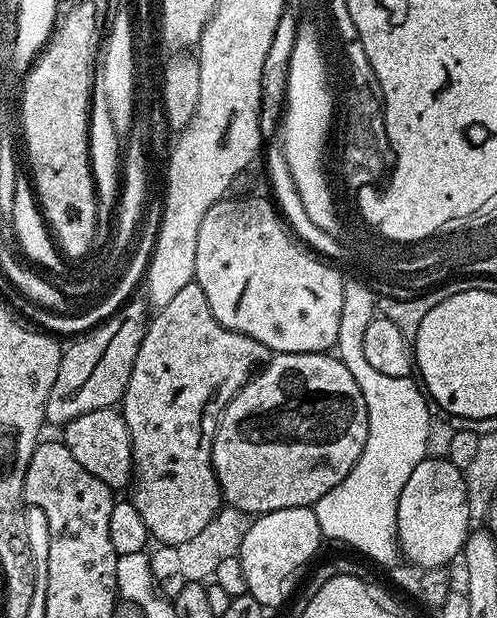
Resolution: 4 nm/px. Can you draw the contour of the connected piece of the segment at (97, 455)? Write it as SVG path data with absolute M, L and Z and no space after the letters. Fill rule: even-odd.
M113 408L89 411L65 424L63 432L65 447L69 449L71 456L75 456L75 460L79 460L79 464L83 464L83 468L87 468L87 472L91 472L91 476L99 476L99 480L103 480L103 484L107 484L114 492L120 492L124 486L126 489L130 485L133 476L133 449L125 417L120 412Z

